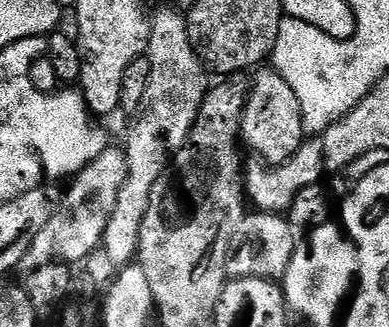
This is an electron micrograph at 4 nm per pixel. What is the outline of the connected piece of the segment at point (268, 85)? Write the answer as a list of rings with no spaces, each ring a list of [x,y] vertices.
[[[266,67],[258,72],[263,71],[249,85],[248,95],[245,97],[246,109],[242,112],[240,136],[245,145],[247,142],[251,150],[258,155],[255,157],[259,161],[273,166],[288,162],[288,158],[292,158],[292,154],[300,150],[308,135],[304,128],[304,118],[296,91],[288,86],[288,82],[273,67]]]

